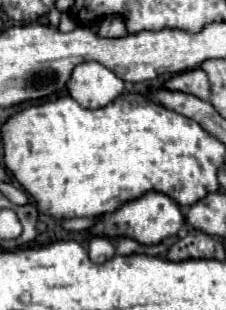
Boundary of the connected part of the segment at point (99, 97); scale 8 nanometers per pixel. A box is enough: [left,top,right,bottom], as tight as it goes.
[68,62,124,108]

